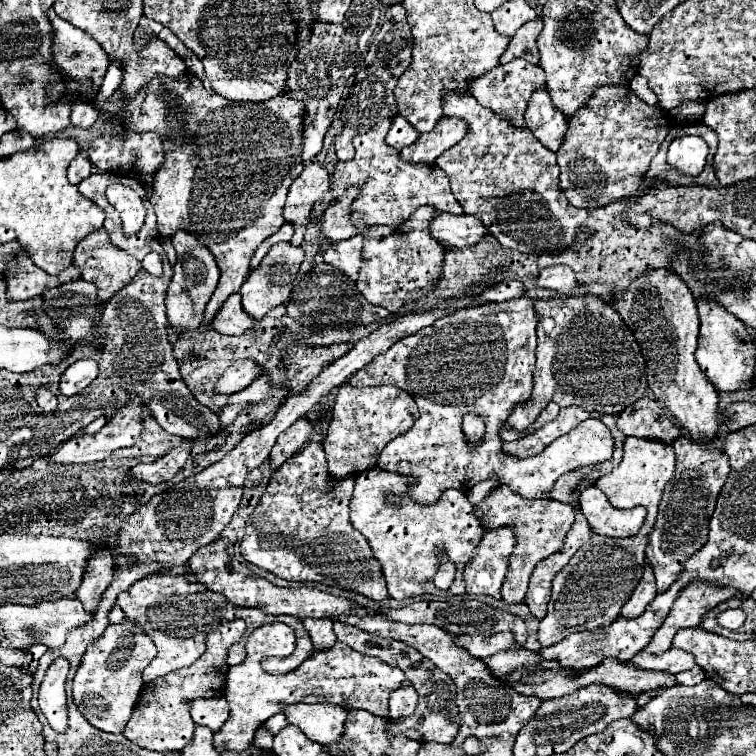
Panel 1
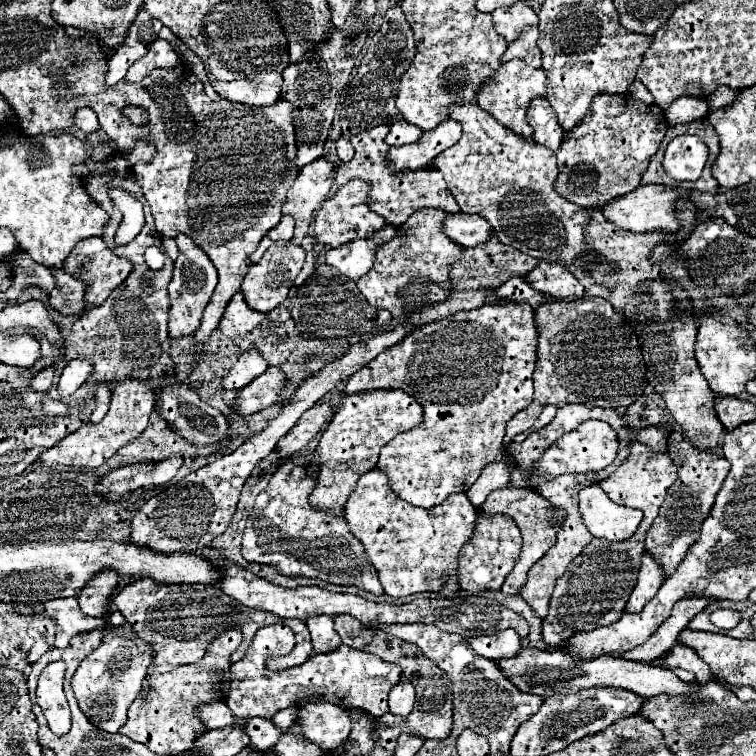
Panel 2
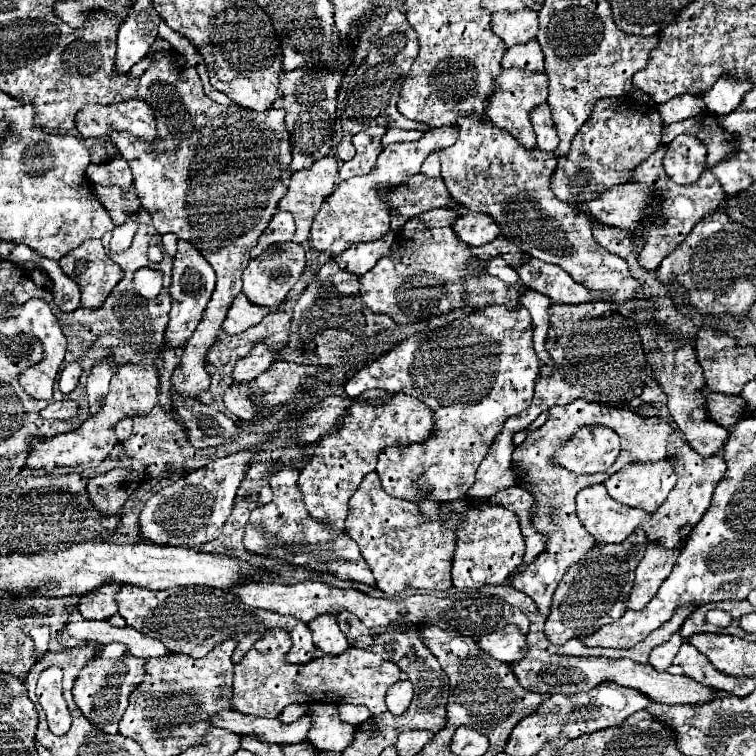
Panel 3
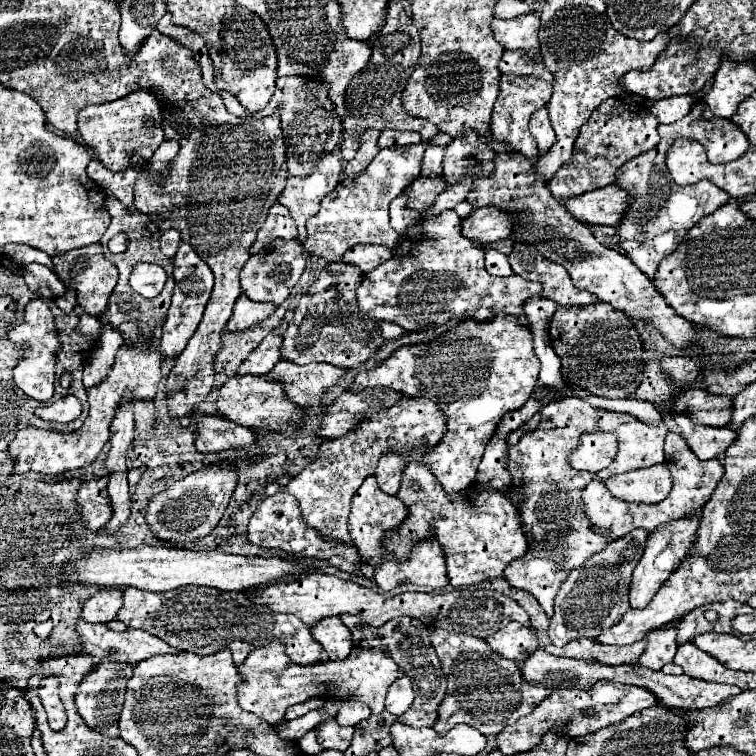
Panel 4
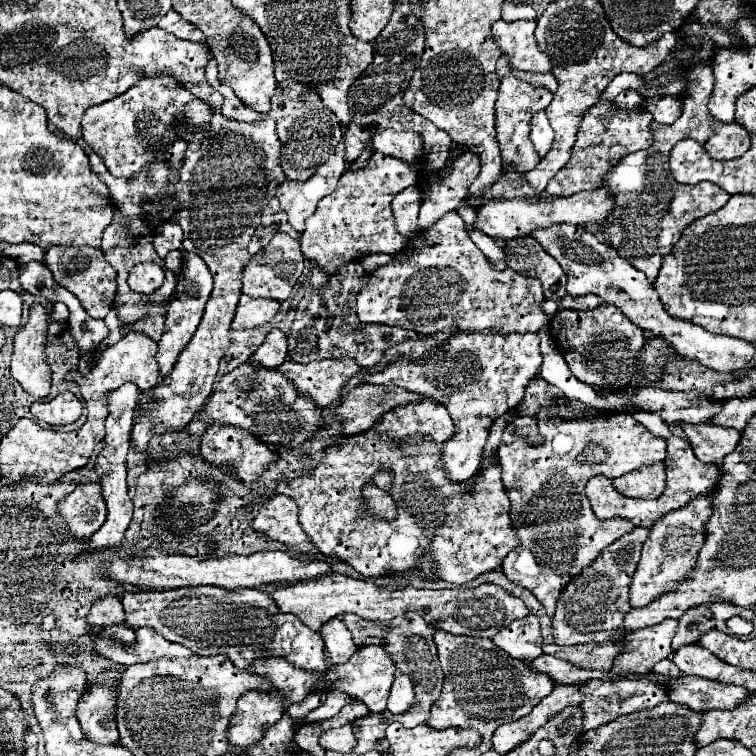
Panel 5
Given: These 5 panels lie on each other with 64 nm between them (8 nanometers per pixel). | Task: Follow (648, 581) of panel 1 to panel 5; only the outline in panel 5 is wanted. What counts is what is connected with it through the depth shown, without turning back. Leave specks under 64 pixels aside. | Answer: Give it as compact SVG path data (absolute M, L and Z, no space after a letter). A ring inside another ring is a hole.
M714 492L694 498L688 506L668 512L652 526L650 536L642 548L642 558L636 566L636 572L634 572L634 578L630 584L630 596L632 596L630 606L632 608L648 606L652 600L662 596L664 592L674 590L682 580L688 578L688 574L694 568L698 550L704 544L704 526L706 526L706 520L710 518L710 512L712 512L710 510L712 498L714 498Z

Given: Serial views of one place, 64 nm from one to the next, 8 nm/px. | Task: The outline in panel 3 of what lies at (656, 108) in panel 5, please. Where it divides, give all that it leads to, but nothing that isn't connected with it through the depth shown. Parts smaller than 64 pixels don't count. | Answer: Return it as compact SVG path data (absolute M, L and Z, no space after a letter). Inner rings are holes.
M692 94L676 96L670 102L658 106L658 112L660 112L664 124L674 124L674 122L682 122L686 118L694 118L702 110L706 110L702 96L692 96Z

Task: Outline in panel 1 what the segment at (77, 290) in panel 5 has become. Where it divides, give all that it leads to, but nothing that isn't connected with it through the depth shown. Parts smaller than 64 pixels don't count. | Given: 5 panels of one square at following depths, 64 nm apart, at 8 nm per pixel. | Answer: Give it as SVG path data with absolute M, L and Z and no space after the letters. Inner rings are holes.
M104 228L94 230L92 234L88 234L88 238L84 238L84 240L78 244L78 248L76 248L76 252L74 252L74 266L78 266L78 268L82 270L82 278L84 278L86 282L94 282L94 284L98 286L98 298L102 298L102 300L112 298L118 290L122 290L124 286L128 286L130 280L132 280L132 278L138 274L138 270L142 268L142 264L140 264L134 256L126 254L124 250L116 248L116 246L110 242L110 236L106 234Z

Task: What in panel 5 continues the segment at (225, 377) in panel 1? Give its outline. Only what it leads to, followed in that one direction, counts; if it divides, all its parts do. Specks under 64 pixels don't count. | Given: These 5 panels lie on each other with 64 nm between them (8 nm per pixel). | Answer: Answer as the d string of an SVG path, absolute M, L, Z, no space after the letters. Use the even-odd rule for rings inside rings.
M278 328L270 330L266 340L260 344L260 348L248 358L252 366L268 366L268 368L278 368L288 356L288 342L286 334Z

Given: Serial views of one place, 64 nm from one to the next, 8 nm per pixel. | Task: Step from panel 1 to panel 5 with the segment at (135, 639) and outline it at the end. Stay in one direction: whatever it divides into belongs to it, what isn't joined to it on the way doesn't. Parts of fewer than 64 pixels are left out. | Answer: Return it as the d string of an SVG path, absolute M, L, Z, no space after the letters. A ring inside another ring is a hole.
M104 670L92 686L86 688L76 706L76 716L82 730L90 740L98 744L116 744L118 728L114 722L116 700L118 700L118 680L122 670Z

